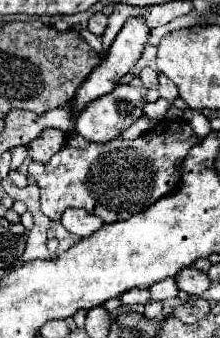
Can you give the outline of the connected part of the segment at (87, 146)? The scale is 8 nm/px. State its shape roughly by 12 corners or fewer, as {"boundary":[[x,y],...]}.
{"boundary":[[161,120],[135,140],[73,132],[29,176],[41,212],[109,224],[175,192],[201,138]]}

